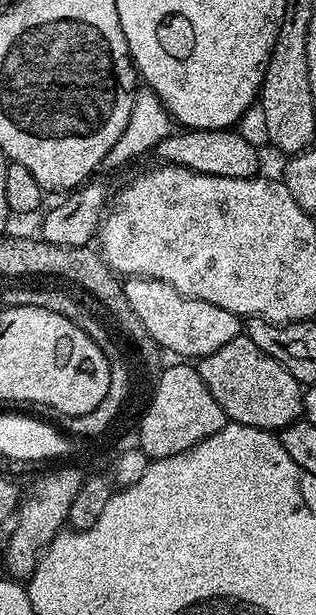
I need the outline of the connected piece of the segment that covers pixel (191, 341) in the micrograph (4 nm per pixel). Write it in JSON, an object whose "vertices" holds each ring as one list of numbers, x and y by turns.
{"vertices":[[131,276,123,283,125,297,133,311,143,322,149,334,167,353,175,352,178,358,201,358,228,346,243,331,239,316,212,306,212,302,183,296,168,282,153,280,147,276]]}

